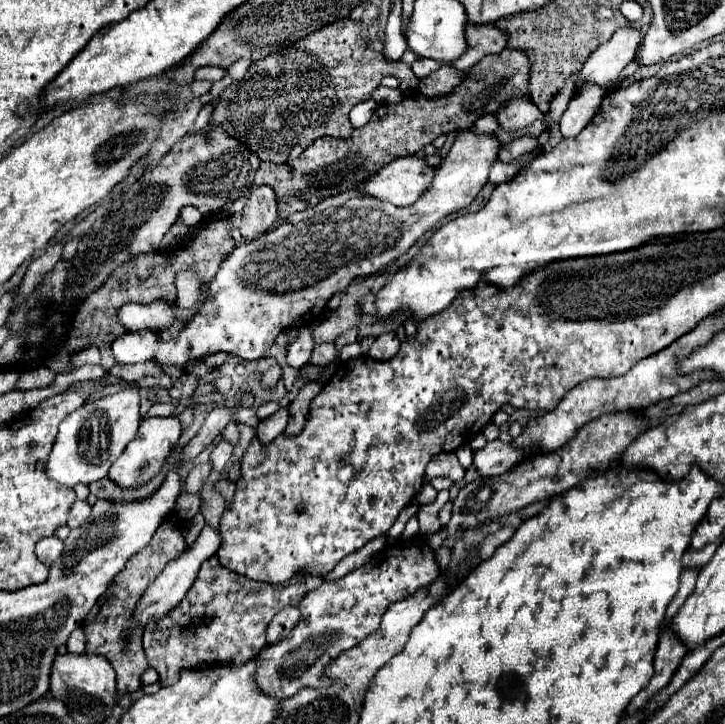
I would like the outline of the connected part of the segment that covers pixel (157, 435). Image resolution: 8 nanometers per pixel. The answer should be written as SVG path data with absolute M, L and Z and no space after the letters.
M152 417L152 419L144 419L140 423L140 431L138 431L136 439L114 461L114 467L110 467L108 477L112 481L116 481L120 487L144 485L146 481L150 481L160 471L160 467L162 467L166 455L172 451L172 447L178 445L180 433L182 433L182 427L180 427L180 421L176 417Z

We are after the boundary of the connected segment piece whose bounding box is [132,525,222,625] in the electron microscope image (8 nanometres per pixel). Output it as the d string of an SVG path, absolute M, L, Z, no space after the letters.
M206 525L204 531L202 531L202 533L198 535L198 539L194 541L194 545L192 545L190 549L186 549L178 559L170 561L170 563L164 567L164 571L156 577L156 581L146 589L142 601L138 603L138 607L136 607L136 611L134 611L132 623L142 623L142 625L146 625L150 619L160 619L162 615L166 615L166 611L170 611L174 605L178 605L178 603L184 599L188 587L192 587L194 577L196 577L198 571L200 571L200 565L202 565L206 559L210 559L210 555L214 555L220 545L222 545L220 533L218 533L214 527Z

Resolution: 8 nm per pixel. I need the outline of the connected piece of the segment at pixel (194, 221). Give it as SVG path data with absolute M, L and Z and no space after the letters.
M184 207L182 211L180 211L180 219L184 221L184 225L188 225L188 227L194 227L194 225L198 225L200 223L200 219L202 219L202 213L196 209L196 207Z

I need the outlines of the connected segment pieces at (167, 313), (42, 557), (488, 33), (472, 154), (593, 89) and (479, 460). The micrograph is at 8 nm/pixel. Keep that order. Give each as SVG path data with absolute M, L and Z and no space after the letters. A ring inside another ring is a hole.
M154 301L150 305L126 303L118 311L118 319L132 333L142 331L142 329L162 331L162 329L166 329L166 327L170 327L174 323L176 313L174 313L174 307L170 307L164 301Z
M46 537L46 539L40 539L36 543L36 557L38 561L42 561L44 565L52 565L58 555L62 555L62 547L64 543L58 539L58 537Z
M468 25L466 27L466 51L454 63L444 63L456 71L468 71L484 55L500 53L506 45L506 35L494 25Z
M464 131L456 137L448 155L434 167L432 185L428 187L428 191L422 193L422 197L414 205L398 209L398 207L390 207L390 203L382 203L372 197L350 199L346 205L342 205L344 209L350 209L350 211L380 207L384 215L390 215L394 221L400 223L400 241L394 241L390 247L386 247L386 257L376 257L376 271L384 269L386 265L396 261L400 255L404 255L426 231L432 231L438 221L442 221L444 217L448 217L456 211L466 209L478 197L482 187L486 185L488 169L490 169L492 161L496 159L498 149L500 149L500 143L494 135L474 135L470 131ZM384 209L388 209L388 211L384 211Z
M592 83L582 85L580 93L570 101L568 109L564 111L564 115L559 121L559 128L564 139L578 135L590 123L590 119L596 115L598 107L600 107L604 95L606 93L598 85L592 85Z
M494 439L488 441L484 449L474 451L474 467L480 477L498 477L510 471L510 467L514 467L514 463L520 463L524 457L528 455L522 455L520 449L514 449L512 445Z

